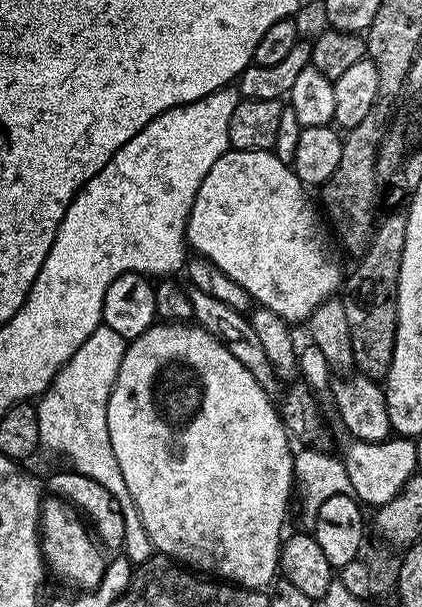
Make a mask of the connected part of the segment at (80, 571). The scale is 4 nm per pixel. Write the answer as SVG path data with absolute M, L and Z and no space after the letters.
M52 497L43 504L41 508L41 553L44 556L45 566L47 570L52 572L68 582L72 583L79 590L87 591L89 589L99 588L101 586L100 581L104 577L104 571L106 572L106 559L102 557L103 552L97 543L97 540L93 537L91 530L87 527L87 524L77 515L77 512L68 503Z

